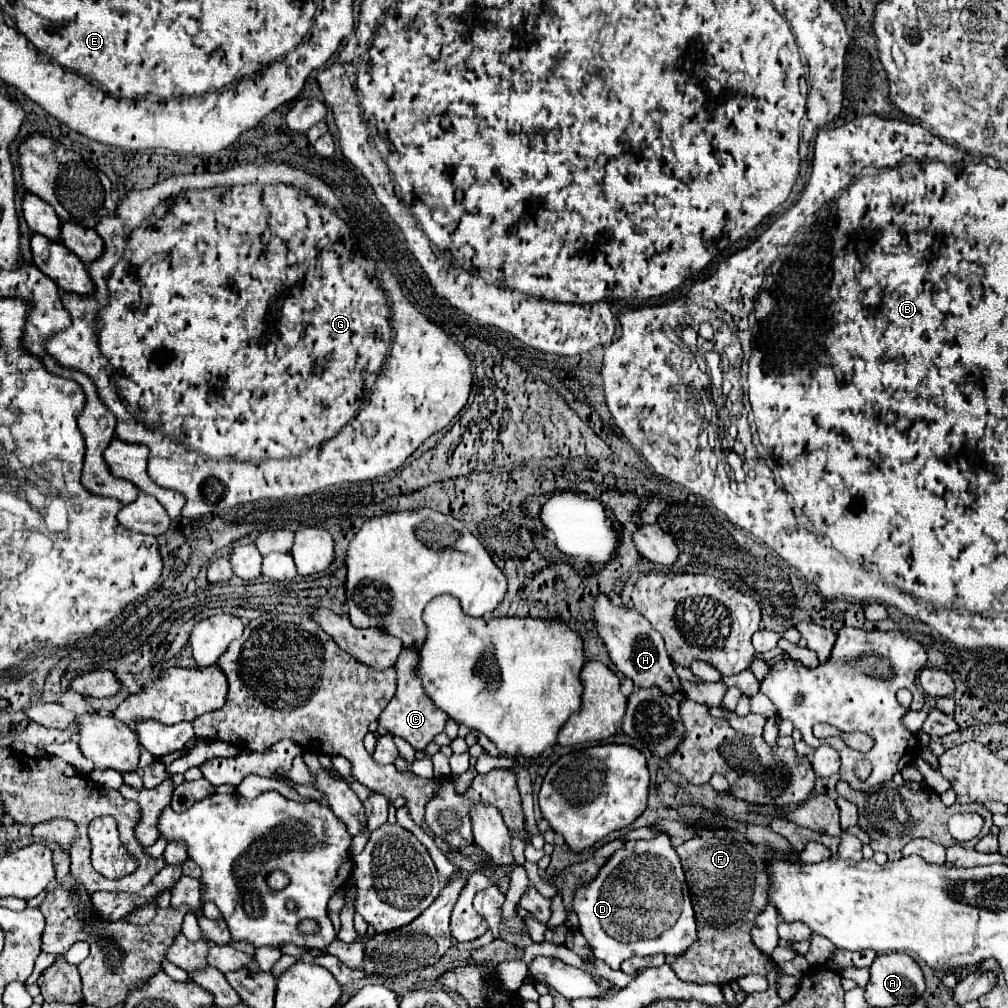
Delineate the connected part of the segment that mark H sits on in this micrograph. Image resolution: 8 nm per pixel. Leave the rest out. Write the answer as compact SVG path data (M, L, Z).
M600 594L594 604L594 622L596 622L600 638L604 640L606 650L610 654L610 660L638 688L658 686L668 696L672 696L674 692L682 692L680 678L664 648L662 636L644 620L642 614L628 610L628 608L618 608L604 594Z

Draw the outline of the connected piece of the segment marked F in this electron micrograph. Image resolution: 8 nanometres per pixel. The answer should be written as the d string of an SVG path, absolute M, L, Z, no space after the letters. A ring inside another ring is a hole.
M710 836L686 840L676 846L676 852L682 860L698 920L698 942L684 954L666 958L676 976L686 982L724 984L748 974L768 976L774 972L774 960L750 940L750 928L758 912L766 906L770 888L766 860L758 854L756 846L748 840Z

